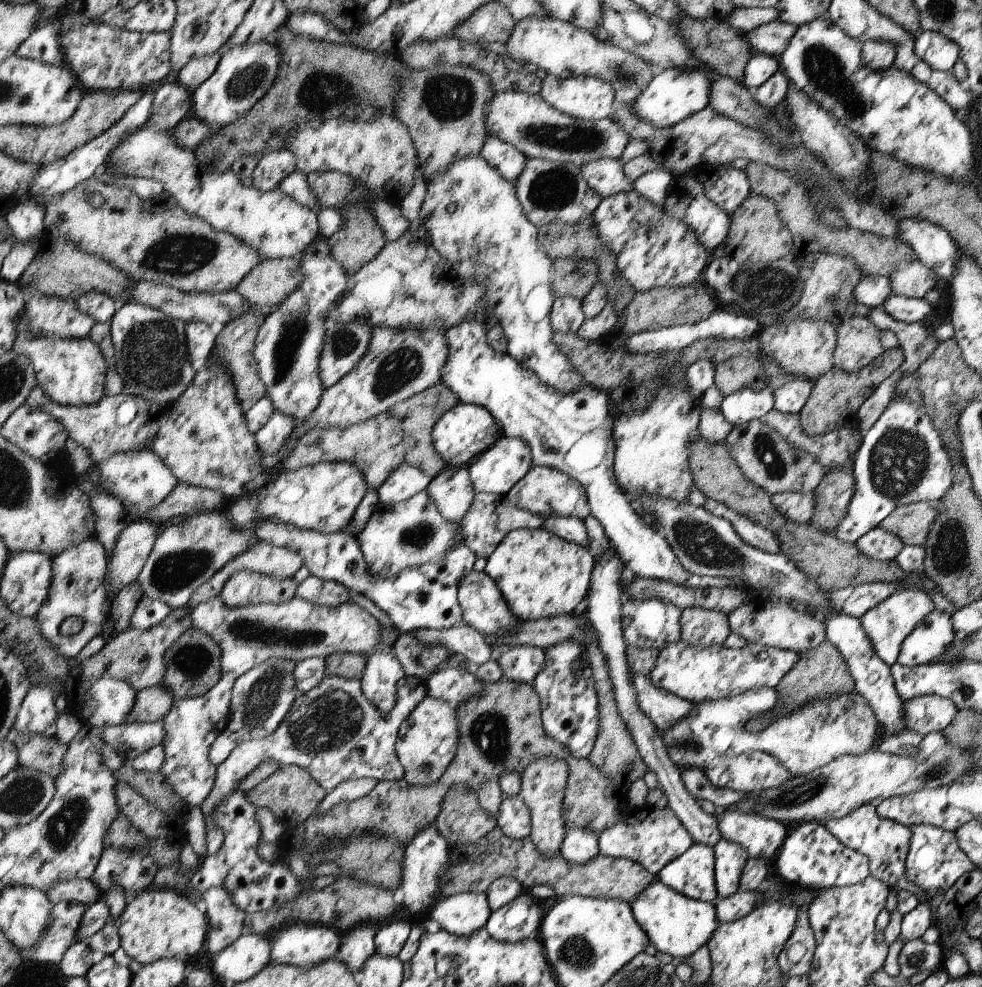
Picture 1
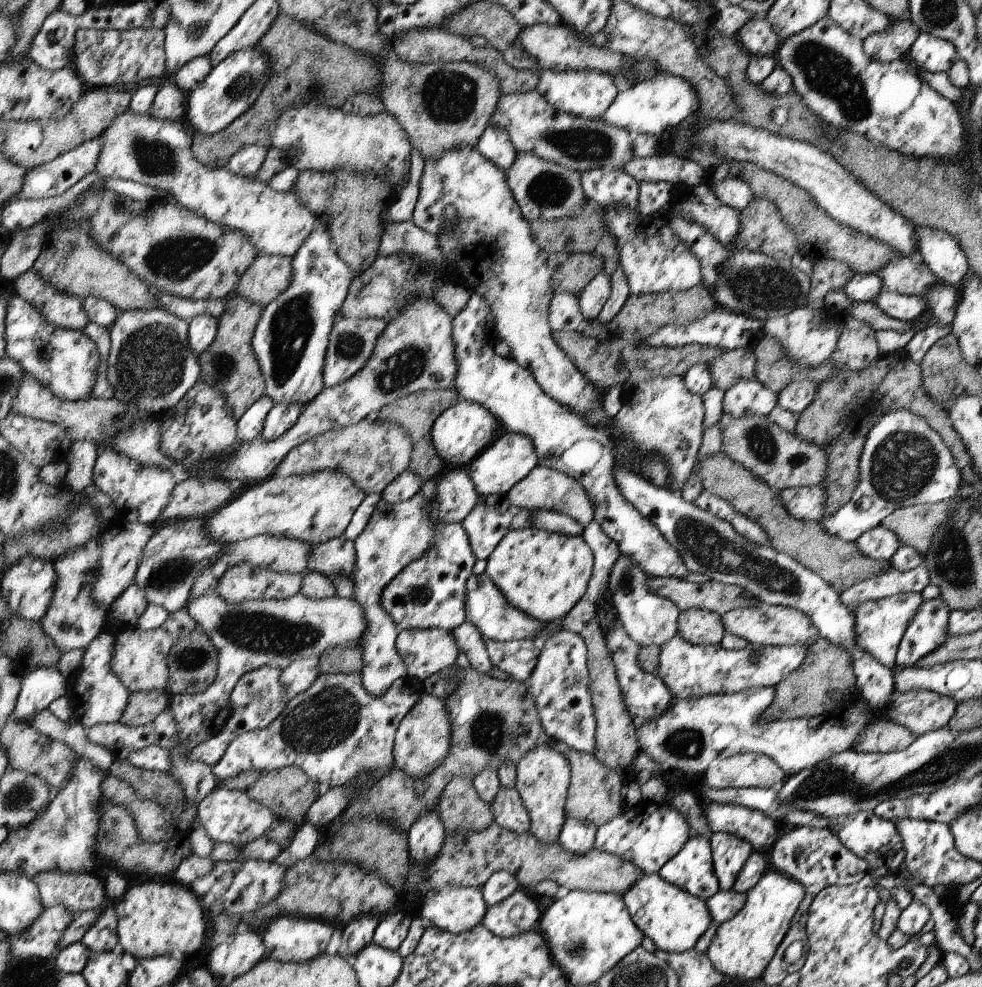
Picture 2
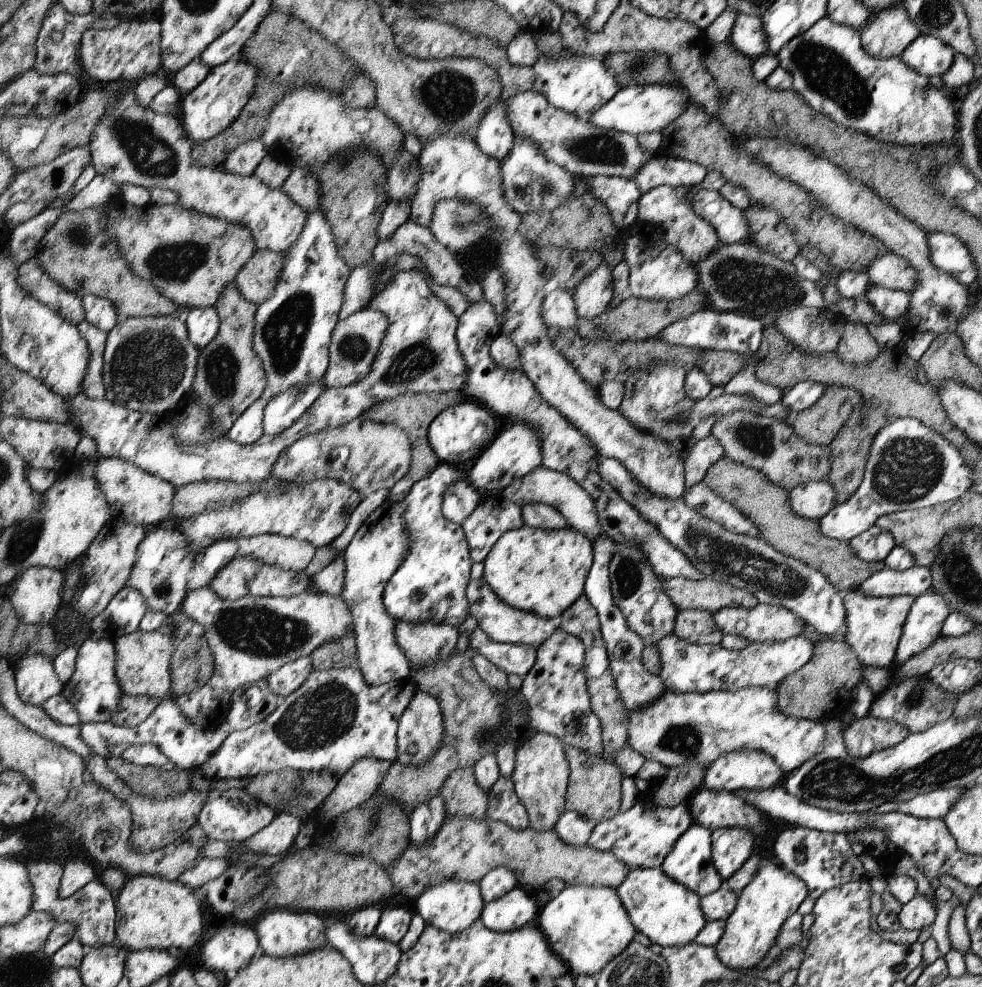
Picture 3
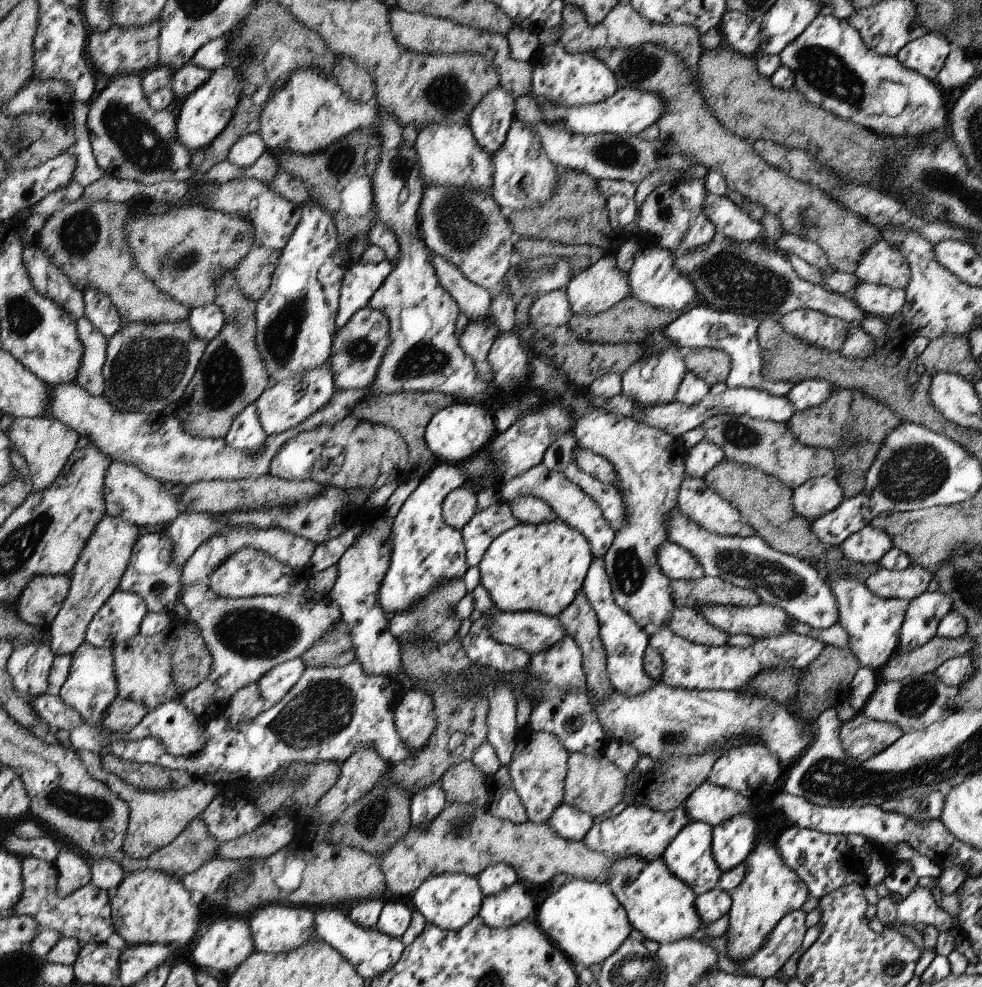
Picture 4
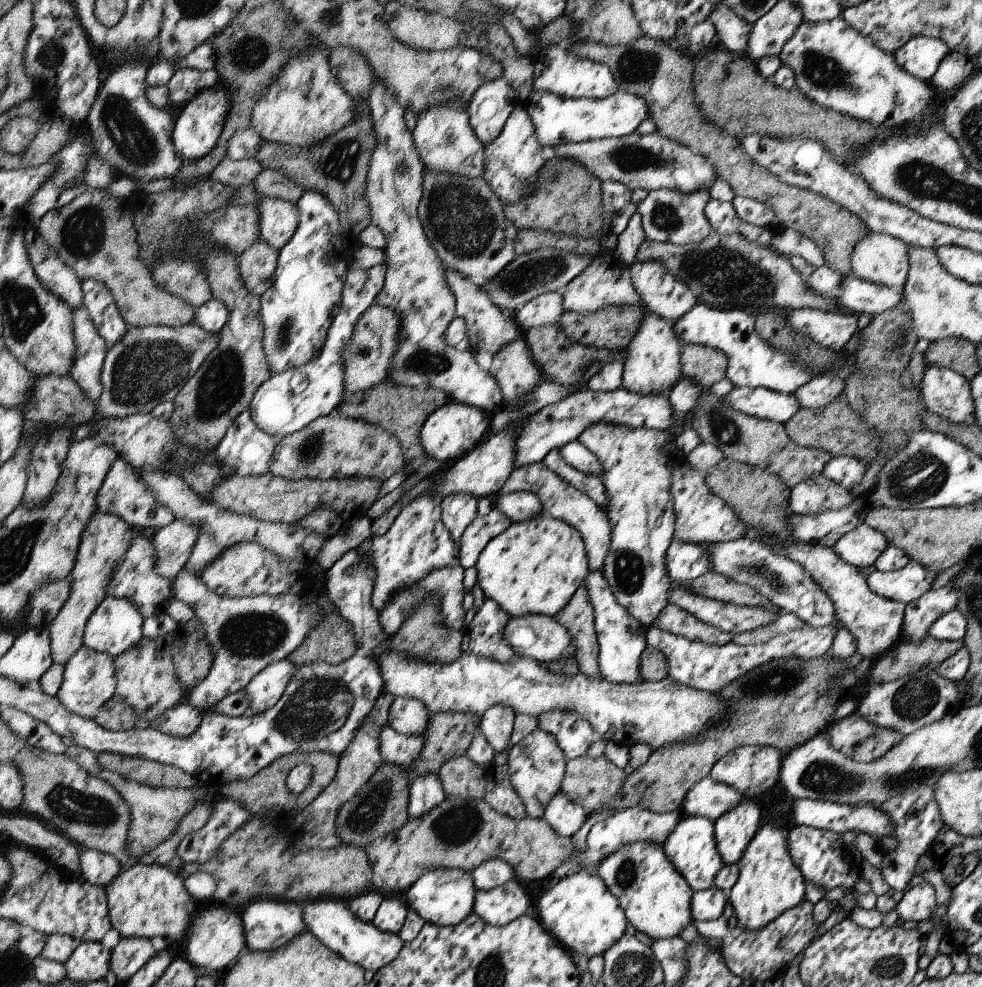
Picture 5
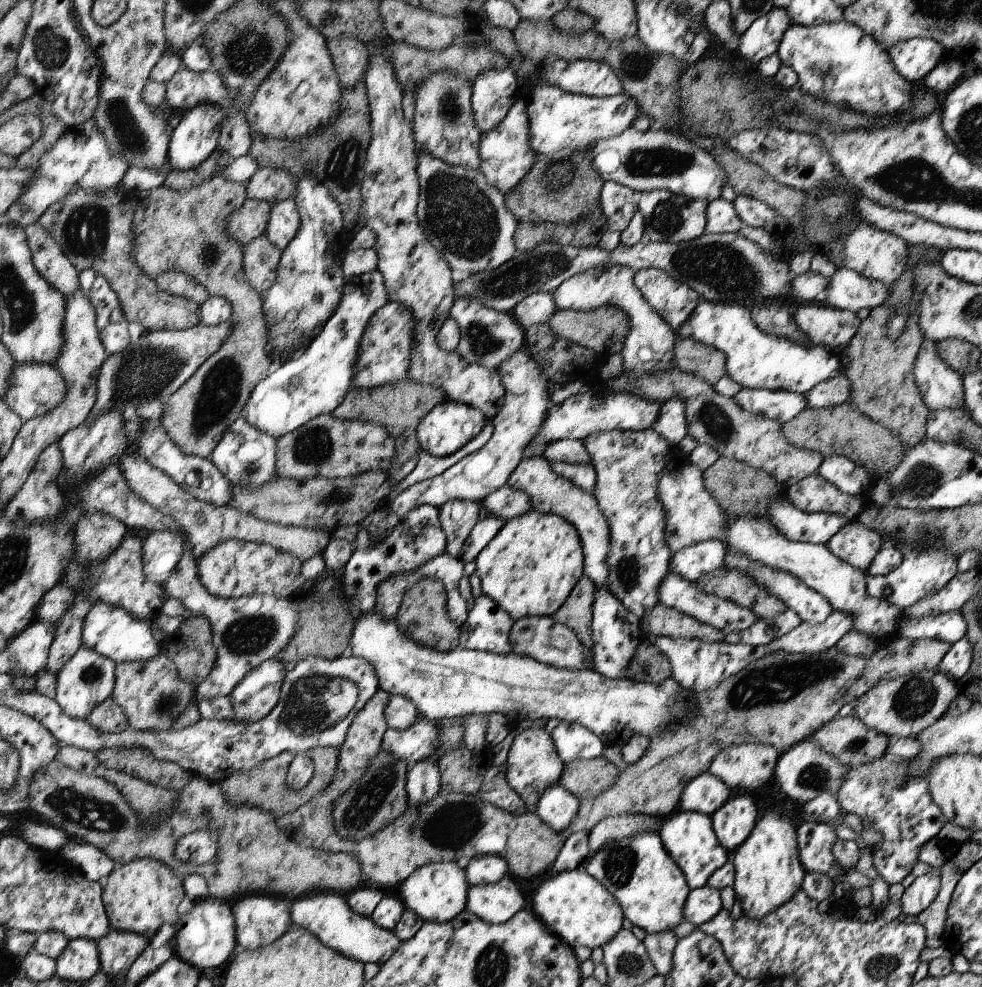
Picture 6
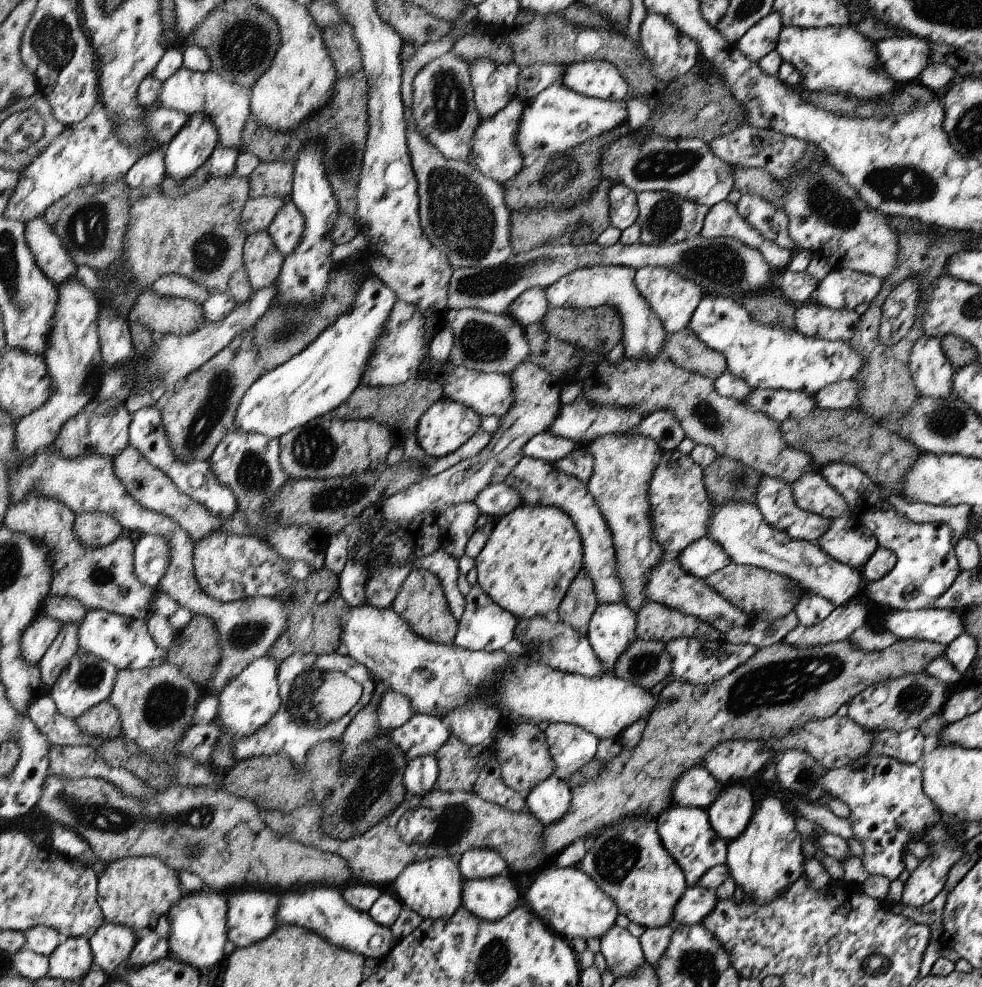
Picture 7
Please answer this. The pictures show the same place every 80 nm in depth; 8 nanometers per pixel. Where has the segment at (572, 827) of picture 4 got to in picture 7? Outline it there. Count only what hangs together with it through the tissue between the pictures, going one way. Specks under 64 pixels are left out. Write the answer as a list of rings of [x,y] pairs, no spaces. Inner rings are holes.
[[[552,775],[530,791],[526,810],[545,826],[557,823],[572,807],[573,793],[567,782]]]

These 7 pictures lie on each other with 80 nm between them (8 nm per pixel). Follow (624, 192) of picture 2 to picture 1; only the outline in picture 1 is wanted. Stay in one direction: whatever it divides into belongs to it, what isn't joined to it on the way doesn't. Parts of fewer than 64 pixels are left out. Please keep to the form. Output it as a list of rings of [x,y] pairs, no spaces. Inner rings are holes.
[[[599,158],[581,166],[582,176],[593,192],[607,196],[631,191],[633,182],[626,178],[624,163],[615,158]]]

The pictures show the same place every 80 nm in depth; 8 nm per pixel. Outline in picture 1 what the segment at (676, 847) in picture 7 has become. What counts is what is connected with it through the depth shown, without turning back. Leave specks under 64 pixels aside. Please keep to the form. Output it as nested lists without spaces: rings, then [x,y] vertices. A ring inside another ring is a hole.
[[[694,843],[657,875],[662,884],[687,897],[711,903],[717,898],[716,853],[704,843]]]

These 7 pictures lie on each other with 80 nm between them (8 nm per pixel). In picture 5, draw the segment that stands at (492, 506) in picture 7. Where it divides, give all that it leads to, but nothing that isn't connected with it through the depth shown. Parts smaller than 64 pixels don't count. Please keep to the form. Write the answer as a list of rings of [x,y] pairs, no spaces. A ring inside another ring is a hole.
[[[528,491],[512,492],[506,495],[500,492],[494,496],[493,506],[500,510],[500,514],[506,514],[513,523],[539,516],[542,510],[538,496]]]

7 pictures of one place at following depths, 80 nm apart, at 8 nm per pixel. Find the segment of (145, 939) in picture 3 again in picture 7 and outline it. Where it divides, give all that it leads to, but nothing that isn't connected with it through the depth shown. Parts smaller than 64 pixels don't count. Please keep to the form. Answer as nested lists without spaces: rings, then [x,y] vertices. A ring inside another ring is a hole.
[[[130,857],[108,864],[98,883],[98,896],[106,922],[130,927],[137,934],[146,931],[152,920],[168,914],[178,904],[181,882],[174,869],[158,857]]]

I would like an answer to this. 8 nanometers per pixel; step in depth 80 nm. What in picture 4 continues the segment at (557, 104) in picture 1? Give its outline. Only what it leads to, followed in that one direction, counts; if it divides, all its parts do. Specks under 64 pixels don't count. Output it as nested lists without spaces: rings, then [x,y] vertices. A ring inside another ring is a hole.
[[[559,42],[540,46],[530,63],[533,66],[530,94],[546,98],[552,104],[560,104],[566,108],[597,104],[610,99],[610,96],[619,90],[614,74],[598,58],[594,58],[590,53],[567,52]]]

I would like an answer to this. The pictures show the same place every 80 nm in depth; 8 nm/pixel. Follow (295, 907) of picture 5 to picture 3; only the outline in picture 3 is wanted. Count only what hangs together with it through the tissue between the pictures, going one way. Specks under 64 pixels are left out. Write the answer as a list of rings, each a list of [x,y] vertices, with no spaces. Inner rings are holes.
[[[278,908],[266,912],[252,927],[260,937],[260,952],[274,957],[302,955],[328,944],[325,917],[319,913]]]

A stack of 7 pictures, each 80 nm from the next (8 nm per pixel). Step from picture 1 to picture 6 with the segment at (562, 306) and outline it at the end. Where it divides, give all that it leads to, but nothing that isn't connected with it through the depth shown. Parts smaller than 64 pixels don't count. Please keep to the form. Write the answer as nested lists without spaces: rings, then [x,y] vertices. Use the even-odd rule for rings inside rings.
[[[539,292],[527,296],[512,310],[512,315],[526,330],[533,325],[549,323],[551,316],[557,312],[555,296],[551,292]]]

